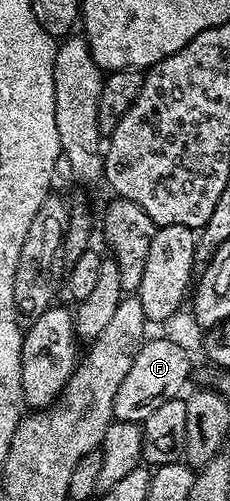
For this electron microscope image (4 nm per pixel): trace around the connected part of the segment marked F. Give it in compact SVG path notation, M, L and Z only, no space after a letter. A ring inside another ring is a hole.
M145 339L138 354L134 354L134 362L130 365L126 378L122 378L122 386L118 386L118 394L114 394L113 417L122 422L140 424L150 418L158 406L177 399L189 387L188 375L191 372L192 364L182 345L175 344L172 340Z

